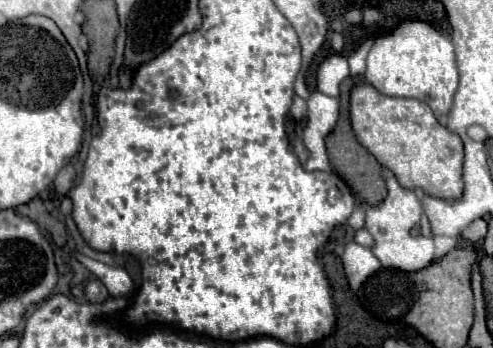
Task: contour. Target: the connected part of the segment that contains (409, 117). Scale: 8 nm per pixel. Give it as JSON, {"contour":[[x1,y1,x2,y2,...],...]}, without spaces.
{"contour":[[361,83,351,91,351,125,357,141,397,177,403,189,421,189,447,201,463,195,463,141,435,119,427,103,385,97]]}

